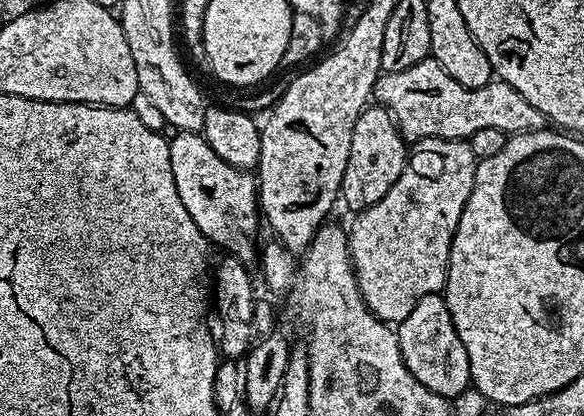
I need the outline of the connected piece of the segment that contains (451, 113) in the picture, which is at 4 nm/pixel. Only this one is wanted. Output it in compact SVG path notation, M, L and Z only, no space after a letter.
M431 56L416 63L416 67L408 67L408 71L382 73L374 85L372 97L381 108L390 112L398 130L410 143L426 143L431 139L464 141L487 127L513 135L531 133L548 125L546 116L536 111L516 87L508 87L508 83L497 79L475 89L460 87L460 83L456 83L456 79L452 79L452 75L448 75L448 71Z

